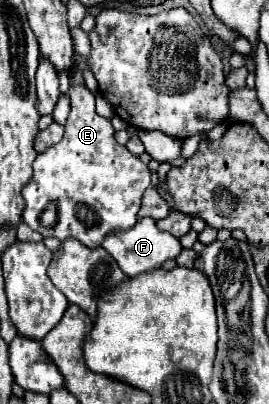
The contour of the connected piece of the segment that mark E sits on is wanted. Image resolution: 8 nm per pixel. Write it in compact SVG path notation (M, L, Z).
M86 86L70 88L68 94L72 98L72 110L66 120L64 138L36 158L34 176L22 192L26 200L22 220L46 238L48 236L56 236L58 240L78 238L88 248L98 248L110 232L126 230L136 224L142 194L150 186L150 168L126 146L120 146L116 142L110 120L96 112L94 94Z

